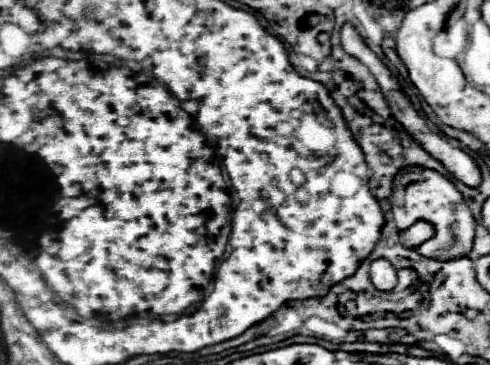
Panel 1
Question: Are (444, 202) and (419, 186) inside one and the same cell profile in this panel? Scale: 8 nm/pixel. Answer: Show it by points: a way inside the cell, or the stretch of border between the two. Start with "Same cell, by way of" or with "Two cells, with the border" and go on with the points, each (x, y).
Same cell, by way of (435, 187)

